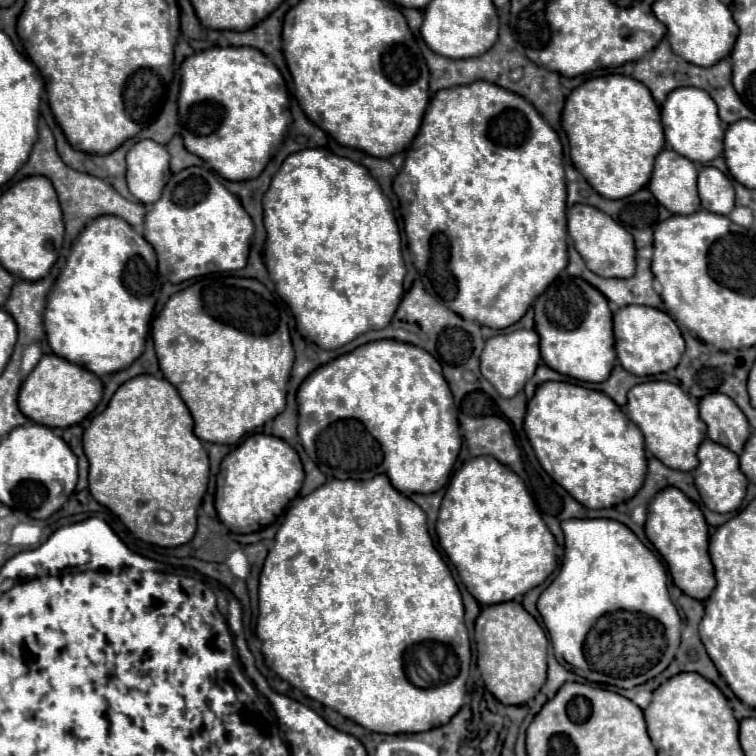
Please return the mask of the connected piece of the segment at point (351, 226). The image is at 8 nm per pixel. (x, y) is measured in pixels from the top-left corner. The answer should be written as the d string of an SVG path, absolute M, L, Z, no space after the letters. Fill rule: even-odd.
M306 148L306 150L294 152L282 162L280 170L274 174L270 188L262 198L262 204L264 204L264 226L268 232L264 262L266 262L272 282L276 284L278 296L290 306L290 310L296 318L296 328L306 340L314 342L318 348L324 348L324 350L338 350L340 346L352 342L356 336L360 336L368 330L380 330L390 324L390 320L402 300L402 294L404 294L402 282L406 276L406 266L404 266L402 252L400 252L400 232L398 224L394 220L392 208L390 208L390 200L382 194L380 184L370 176L370 172L364 166L358 166L350 158L336 156L336 154L328 152L326 148Z

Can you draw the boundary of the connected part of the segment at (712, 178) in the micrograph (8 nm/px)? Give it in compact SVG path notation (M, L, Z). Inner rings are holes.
M706 166L698 174L698 194L702 200L702 208L716 214L728 216L736 206L732 182L714 166Z

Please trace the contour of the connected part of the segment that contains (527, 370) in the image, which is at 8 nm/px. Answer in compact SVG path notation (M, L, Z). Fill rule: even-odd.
M514 330L508 334L492 336L490 340L486 340L486 346L480 356L482 376L504 398L512 398L520 390L524 390L526 382L534 376L538 364L540 364L540 348L538 348L538 334L534 330Z

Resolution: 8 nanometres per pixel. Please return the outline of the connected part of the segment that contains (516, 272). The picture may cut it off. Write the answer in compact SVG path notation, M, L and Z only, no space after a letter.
M478 80L468 86L454 86L448 90L436 92L432 98L422 128L418 136L414 138L412 146L406 152L406 162L398 176L394 178L394 192L398 194L402 218L404 218L404 230L408 238L408 246L414 254L414 266L418 268L424 288L430 296L434 296L440 304L448 306L452 312L466 320L474 320L478 324L490 326L490 328L508 328L514 322L518 322L536 296L554 282L554 278L566 268L568 254L566 254L566 178L564 178L564 166L562 166L562 144L558 140L558 134L550 128L550 124L536 112L536 108L524 100L522 96L504 90L496 84Z

